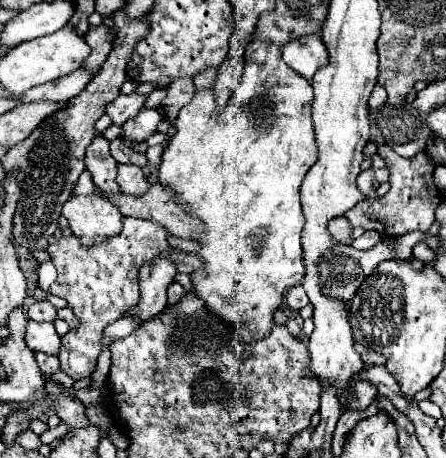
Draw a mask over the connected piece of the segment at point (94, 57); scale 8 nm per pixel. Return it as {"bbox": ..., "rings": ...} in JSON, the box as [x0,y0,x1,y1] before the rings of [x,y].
{"bbox":[84,23,114,73],"rings":[[[104,23],[90,27],[86,33],[86,43],[92,47],[92,53],[84,61],[84,67],[92,69],[96,73],[98,67],[106,61],[110,49],[112,49],[112,41],[114,41],[114,33],[108,27],[104,27]]]}

